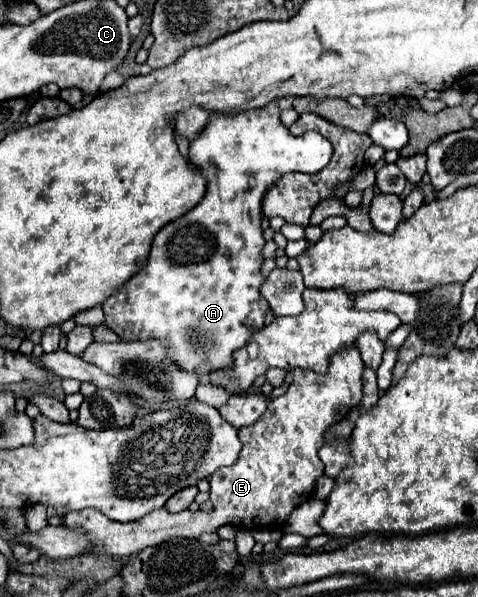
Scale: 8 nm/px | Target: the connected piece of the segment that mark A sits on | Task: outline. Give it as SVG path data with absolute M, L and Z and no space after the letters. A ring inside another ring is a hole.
M277 100L269 102L265 108L237 114L211 112L209 124L197 134L189 148L189 160L201 168L207 178L205 198L185 216L159 230L151 244L147 266L103 302L105 322L121 340L165 340L171 348L169 356L177 366L201 376L217 368L227 368L233 360L233 352L249 340L253 330L263 326L269 304L259 294L259 288L265 282L259 272L263 264L261 250L265 246L261 230L261 198L281 174L315 174L327 166L333 154L331 142L317 132L293 136L289 128L281 124L279 114L281 108Z

